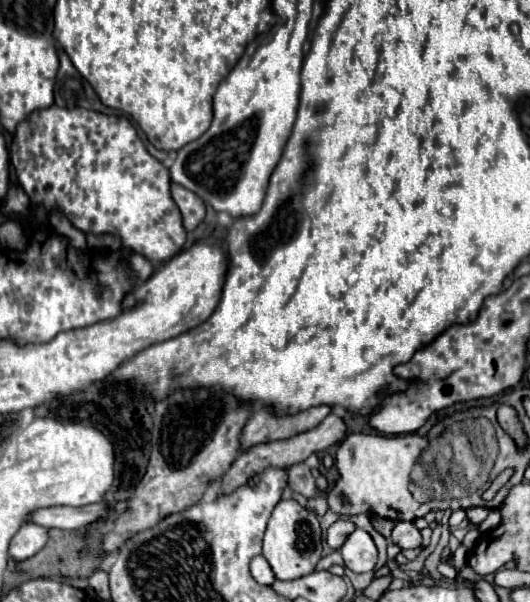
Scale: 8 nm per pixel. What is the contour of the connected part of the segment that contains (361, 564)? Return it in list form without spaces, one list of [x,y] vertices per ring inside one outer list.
[[[356,529],[352,535],[348,535],[344,545],[340,547],[340,555],[344,559],[344,565],[354,573],[372,571],[378,559],[376,545],[364,529]]]

